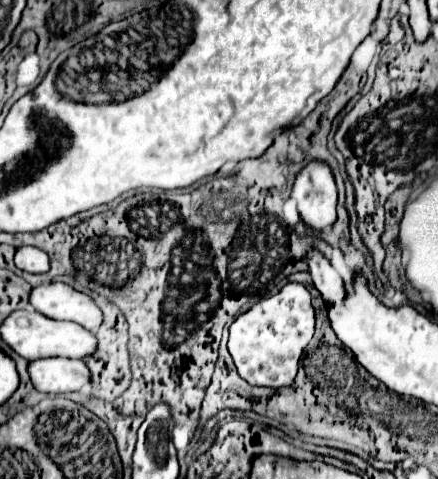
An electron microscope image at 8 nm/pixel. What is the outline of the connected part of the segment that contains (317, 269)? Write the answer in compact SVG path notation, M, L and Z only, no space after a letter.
M319 252L309 254L309 270L313 276L315 288L321 292L327 304L343 302L343 296L347 296L343 278L335 272L335 268L329 264L329 260L323 254Z

